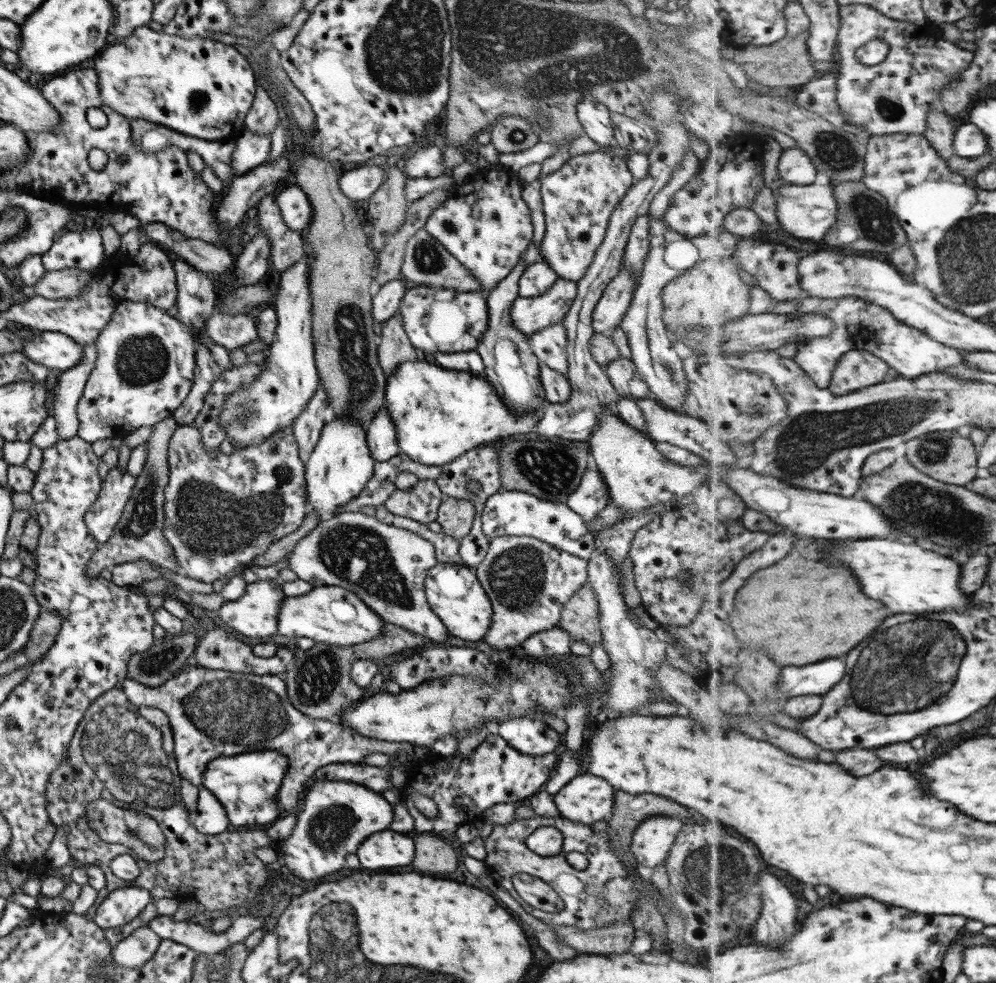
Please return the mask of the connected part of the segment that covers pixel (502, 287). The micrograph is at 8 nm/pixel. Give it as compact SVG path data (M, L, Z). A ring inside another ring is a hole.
M522 257L511 273L501 279L486 296L487 329L483 331L481 342L477 343L475 352L478 353L483 364L483 378L493 386L495 394L503 400L504 404L513 410L513 414L537 412L546 405L543 389L539 384L537 358L533 356L528 344L528 337L523 336L509 320L510 303L517 298L517 279L523 273L525 266Z

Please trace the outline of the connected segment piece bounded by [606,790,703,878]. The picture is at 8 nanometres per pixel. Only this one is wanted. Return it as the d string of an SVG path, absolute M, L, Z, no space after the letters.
M621 790L614 791L613 794L613 808L612 815L609 820L607 820L607 842L608 848L613 852L617 857L620 857L623 866L627 870L633 870L635 876L639 878L637 872L639 872L639 866L637 861L631 855L630 852L630 840L632 838L632 832L635 830L636 826L645 818L649 816L655 816L663 814L663 816L671 816L671 818L677 818L682 822L701 820L703 817L699 817L693 809L687 809L677 802L669 798L663 798L663 796L657 796L657 794L629 794Z

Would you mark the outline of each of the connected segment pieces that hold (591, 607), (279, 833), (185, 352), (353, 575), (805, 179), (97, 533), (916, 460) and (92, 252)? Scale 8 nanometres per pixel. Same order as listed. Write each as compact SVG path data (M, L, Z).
M585 580L563 605L558 627L567 630L572 641L581 640L590 647L600 642L597 598L589 588L589 580Z
M189 661L172 679L159 686L149 687L123 678L122 691L133 707L158 708L166 715L172 733L176 770L181 779L194 786L199 787L204 768L217 756L273 750L289 760L290 767L285 770L275 797L275 804L283 815L265 831L270 839L268 845L274 851L295 827L299 802L309 786L307 780L321 766L361 763L363 758L374 753L389 757L407 754L413 761L421 760L414 758L408 743L364 738L337 722L305 717L289 703L285 681L277 674L209 670Z
M119 302L93 342L96 360L76 404L76 436L88 443L123 439L139 426L169 417L191 388L199 336L201 331L193 333L172 312L145 302Z
M340 512L320 520L317 525L301 538L294 546L287 559L287 567L299 580L316 586L341 586L350 590L361 602L368 606L385 623L401 626L417 636L421 636L433 645L453 644L453 636L429 608L426 601L423 579L429 567L437 563L434 548L430 542L419 537L417 533L377 521L375 516L367 516L361 512Z
M799 146L782 151L779 161L779 176L791 185L810 185L817 178L819 168L813 159Z
M117 466L109 469L102 480L96 499L83 516L83 522L97 544L109 540L131 494L133 483L135 477L129 475L126 468L121 470Z
M949 430L924 434L907 441L905 456L919 470L941 482L957 486L970 486L977 478L977 450L975 444L961 430Z
M89 222L85 229L79 232L67 232L55 240L50 248L40 255L40 262L47 272L77 268L78 270L93 270L99 266L104 257L104 248L100 240L100 225L97 222Z

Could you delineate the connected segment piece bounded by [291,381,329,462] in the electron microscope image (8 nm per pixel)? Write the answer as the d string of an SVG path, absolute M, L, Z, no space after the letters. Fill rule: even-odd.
M319 381L315 394L305 404L291 426L291 432L293 432L293 438L297 442L300 459L303 462L307 460L309 453L318 441L321 428L324 425L323 412L327 406L329 404L327 404L327 398L325 398L325 390L323 390Z

